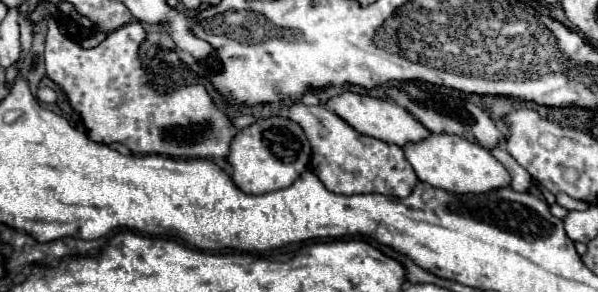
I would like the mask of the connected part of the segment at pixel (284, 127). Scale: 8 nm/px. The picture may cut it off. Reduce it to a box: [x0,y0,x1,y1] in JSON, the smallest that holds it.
[226,115,310,195]

